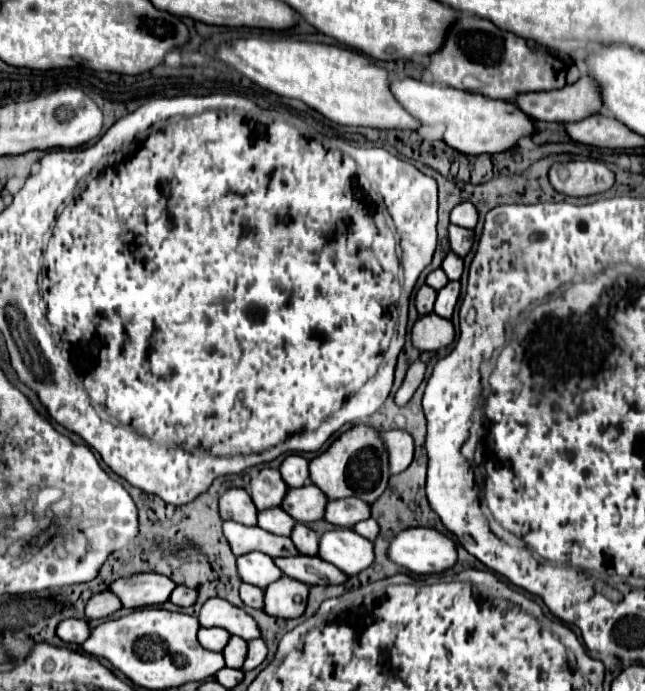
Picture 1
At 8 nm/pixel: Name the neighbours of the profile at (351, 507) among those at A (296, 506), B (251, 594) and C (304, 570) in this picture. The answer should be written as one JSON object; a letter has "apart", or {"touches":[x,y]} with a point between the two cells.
{"A":{"touches":[324,509]},"B":"apart","C":"apart"}

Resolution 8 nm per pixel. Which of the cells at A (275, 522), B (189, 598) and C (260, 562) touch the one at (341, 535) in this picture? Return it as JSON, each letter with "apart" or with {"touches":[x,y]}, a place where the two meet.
{"A":"apart","B":"apart","C":"apart"}

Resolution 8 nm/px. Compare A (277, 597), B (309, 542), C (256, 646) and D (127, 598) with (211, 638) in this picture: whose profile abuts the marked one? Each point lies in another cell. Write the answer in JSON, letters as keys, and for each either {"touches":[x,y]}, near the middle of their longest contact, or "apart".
{"A":"apart","B":"apart","C":"apart","D":"apart"}

